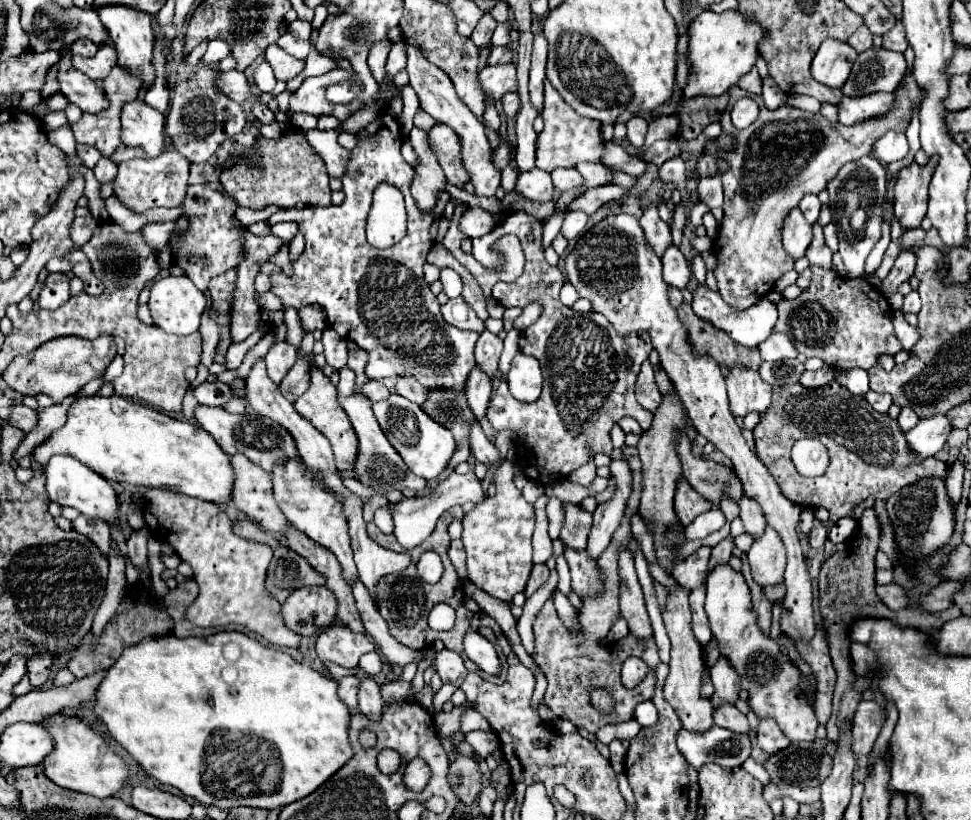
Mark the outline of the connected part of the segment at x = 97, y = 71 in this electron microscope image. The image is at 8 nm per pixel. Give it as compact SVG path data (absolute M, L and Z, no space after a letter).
M102 44L96 56L92 58L74 56L72 62L74 68L82 70L92 80L104 80L110 74L110 70L116 66L116 48L112 44Z

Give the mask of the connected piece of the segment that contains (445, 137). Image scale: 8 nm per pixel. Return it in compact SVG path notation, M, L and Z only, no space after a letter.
M436 124L428 136L430 148L434 148L438 164L446 172L446 178L456 186L464 186L464 182L468 182L468 174L462 168L458 136L444 124Z

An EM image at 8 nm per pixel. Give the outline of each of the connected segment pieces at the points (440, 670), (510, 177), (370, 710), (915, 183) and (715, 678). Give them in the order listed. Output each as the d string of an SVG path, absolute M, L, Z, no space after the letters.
M442 650L436 654L436 658L432 660L432 668L436 670L436 674L440 676L442 682L452 684L452 686L462 686L468 670L462 662L462 656L458 656L454 650Z
M506 166L506 168L502 170L502 188L504 188L506 192L512 192L514 186L516 186L516 178L518 178L518 172L516 172L512 166Z
M360 666L358 668L344 668L342 676L358 676L360 680L360 688L358 688L358 710L362 714L366 714L368 718L372 720L378 720L378 716L382 714L382 696L380 696L380 690L378 690L378 684L374 682L374 678L364 672Z
M934 156L934 160L928 160L926 166L912 162L910 166L902 168L896 176L894 212L896 212L898 222L906 230L918 228L922 218L926 216L928 184L930 184L936 164L938 164L938 156Z
M720 656L718 662L710 668L710 680L716 688L714 694L712 694L712 704L714 706L720 706L722 702L734 704L738 700L740 680L738 680L738 674L730 668L730 664L726 664L724 656Z

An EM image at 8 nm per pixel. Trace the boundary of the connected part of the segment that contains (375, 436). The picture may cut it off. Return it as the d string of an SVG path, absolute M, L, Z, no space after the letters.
M342 368L340 370L340 382L338 382L338 404L344 408L344 412L348 414L352 428L358 436L358 456L356 456L356 464L354 464L354 474L356 480L362 482L366 488L370 488L374 494L388 494L388 492L402 492L406 488L422 492L426 488L426 480L424 478L416 478L404 464L404 460L398 456L398 452L390 446L390 442L386 440L384 432L378 426L378 420L372 412L372 402L366 400L366 396L362 396L360 392L356 392L356 384L354 384L354 372L350 368Z

